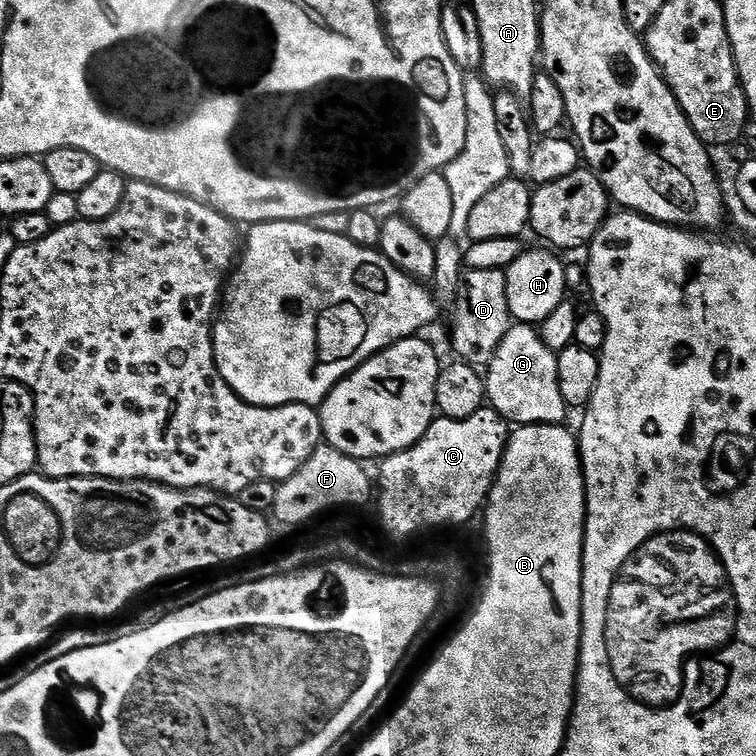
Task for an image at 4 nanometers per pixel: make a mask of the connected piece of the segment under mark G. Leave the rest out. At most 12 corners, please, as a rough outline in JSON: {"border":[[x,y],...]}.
{"border":[[513,323],[486,368],[486,400],[516,426],[570,415],[557,353]]}

